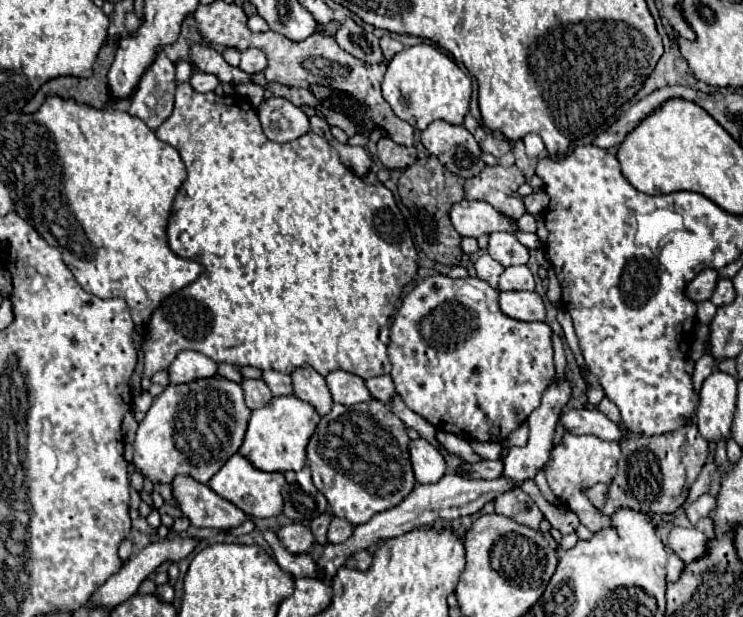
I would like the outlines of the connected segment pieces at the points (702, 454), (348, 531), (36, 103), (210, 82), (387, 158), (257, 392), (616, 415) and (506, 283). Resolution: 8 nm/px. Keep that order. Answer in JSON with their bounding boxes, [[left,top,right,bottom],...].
[[602,425,708,515],[328,517,352,543],[26,45,116,113],[190,72,219,93],[378,137,416,169],[242,379,272,409],[598,399,620,423],[498,265,534,291]]

